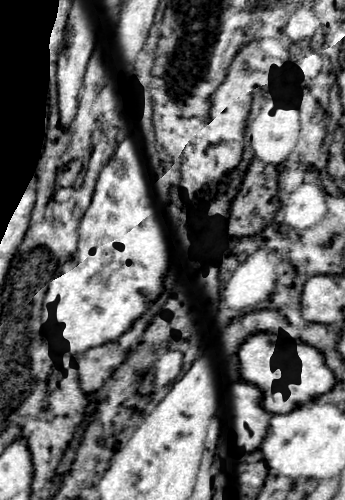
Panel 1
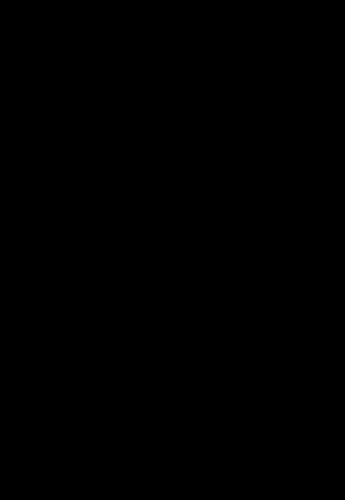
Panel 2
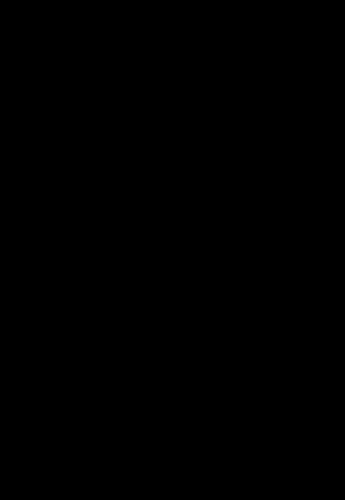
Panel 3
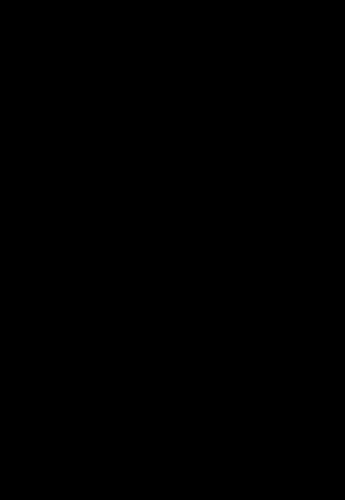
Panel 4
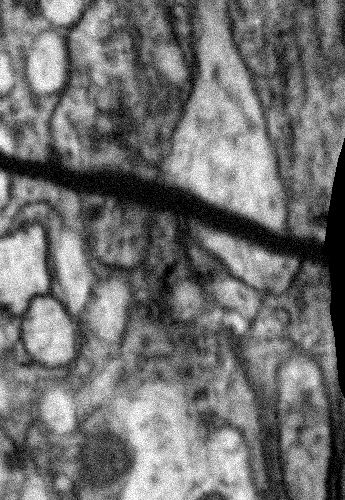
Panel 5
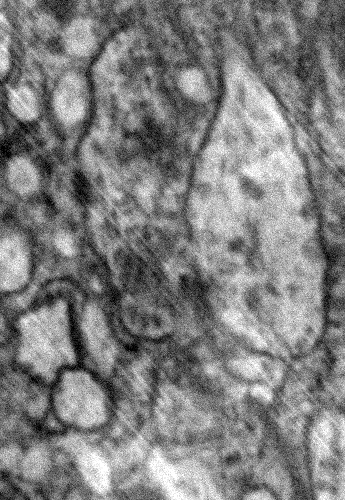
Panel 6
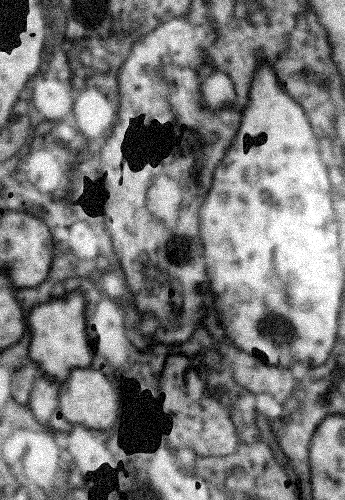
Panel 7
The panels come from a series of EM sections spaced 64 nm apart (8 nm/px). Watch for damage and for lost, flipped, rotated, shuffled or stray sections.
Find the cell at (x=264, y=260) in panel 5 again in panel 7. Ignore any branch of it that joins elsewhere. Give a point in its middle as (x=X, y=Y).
(x=271, y=238)

